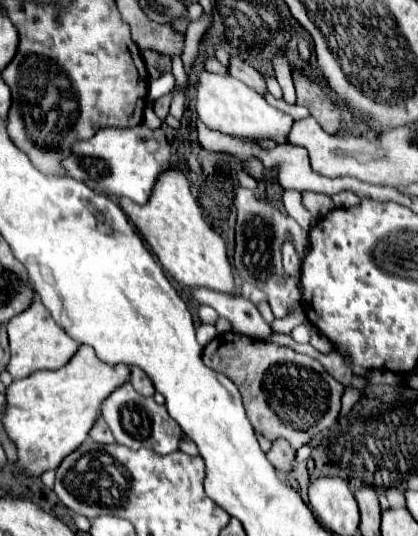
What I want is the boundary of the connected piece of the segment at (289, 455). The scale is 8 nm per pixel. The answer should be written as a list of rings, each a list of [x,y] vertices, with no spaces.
[[[275,439],[269,453],[267,453],[267,459],[271,461],[271,465],[281,471],[281,473],[287,473],[293,469],[293,463],[295,463],[295,451],[293,447],[285,441],[285,439]]]

